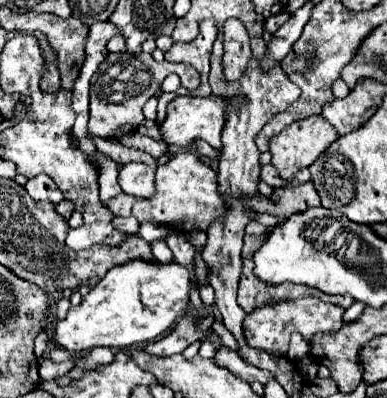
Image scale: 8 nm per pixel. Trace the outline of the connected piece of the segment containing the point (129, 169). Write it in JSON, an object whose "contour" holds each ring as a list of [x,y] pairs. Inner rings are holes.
{"contour":[[[125,164],[119,168],[119,186],[129,196],[149,198],[155,194],[155,172],[147,164]]]}

